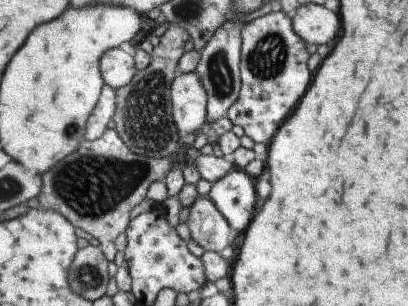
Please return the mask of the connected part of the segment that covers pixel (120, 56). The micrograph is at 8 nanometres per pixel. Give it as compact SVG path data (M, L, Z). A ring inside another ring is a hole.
M121 48L107 50L100 59L100 72L106 86L121 89L131 82L135 76L136 67L134 57Z

